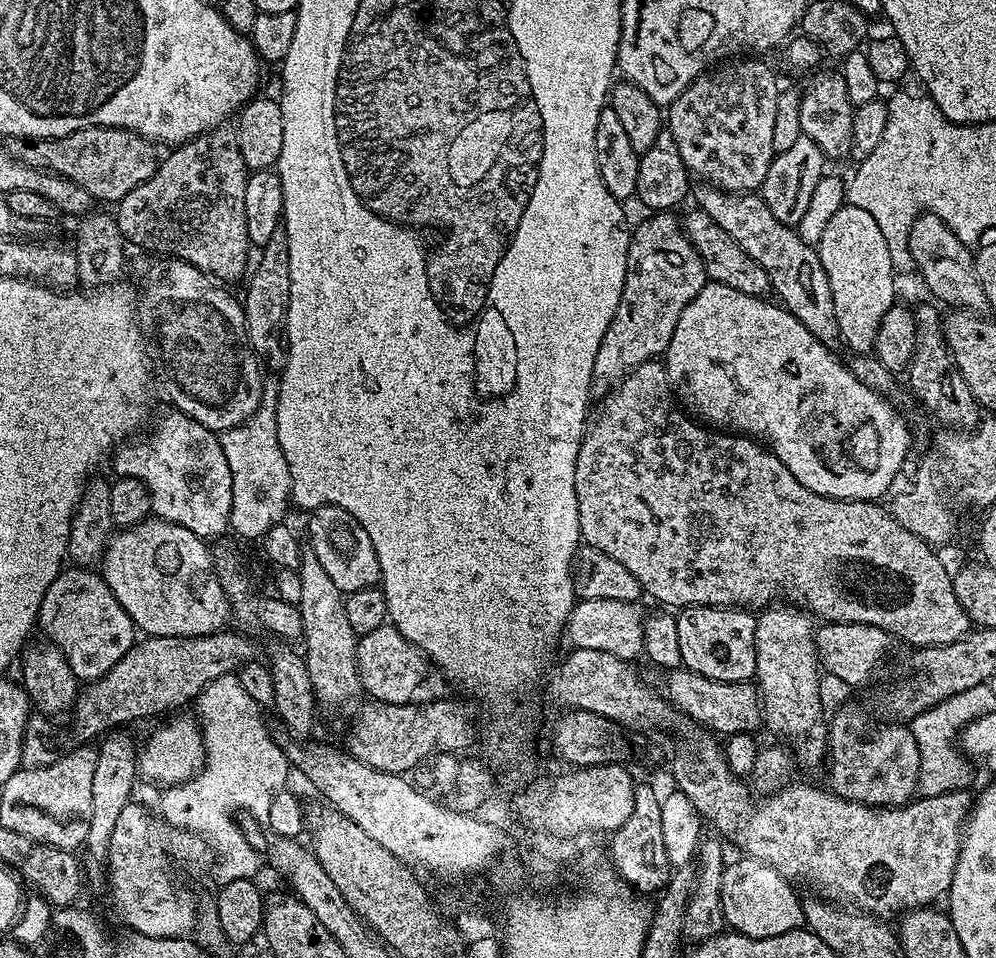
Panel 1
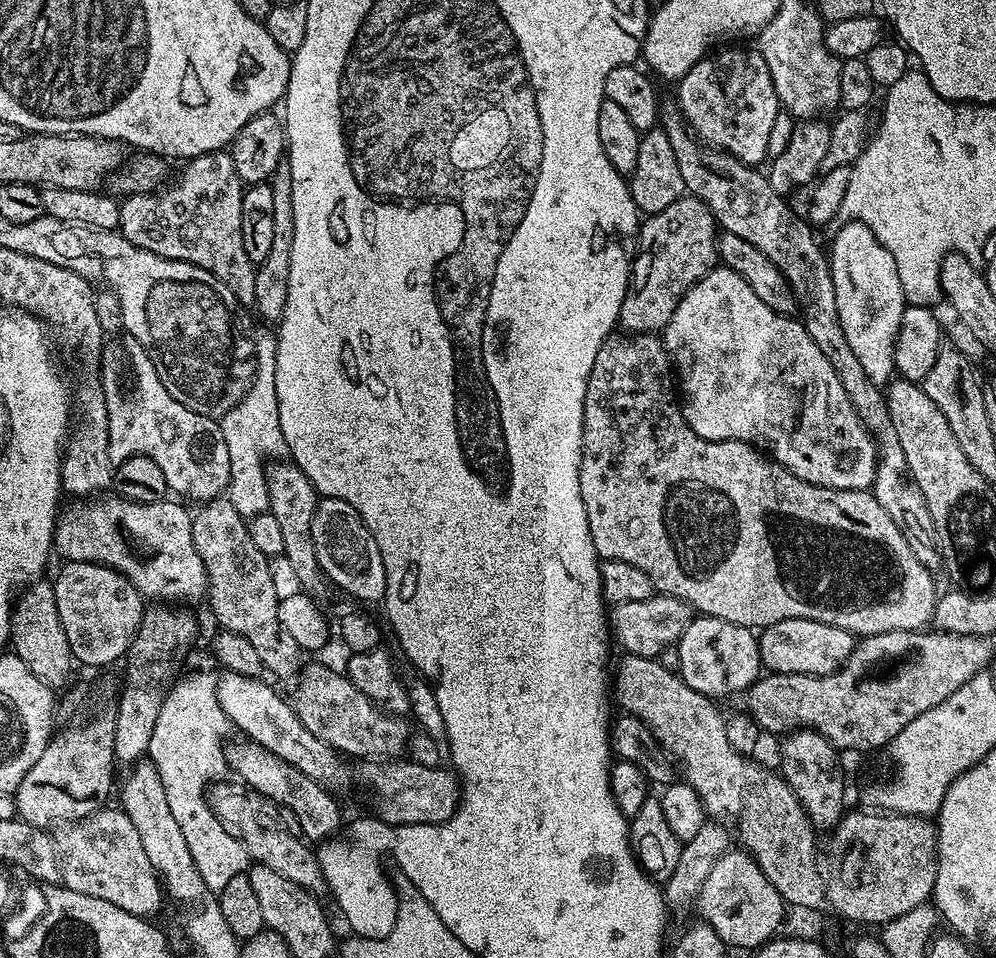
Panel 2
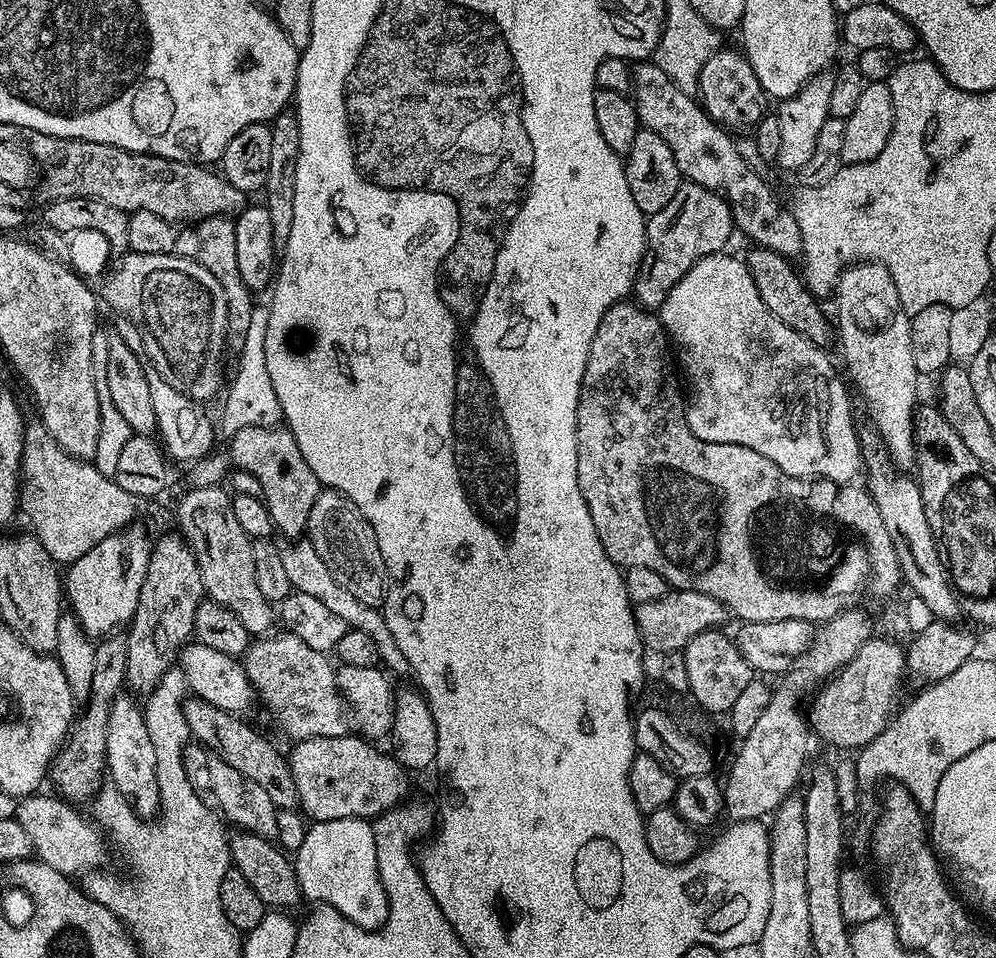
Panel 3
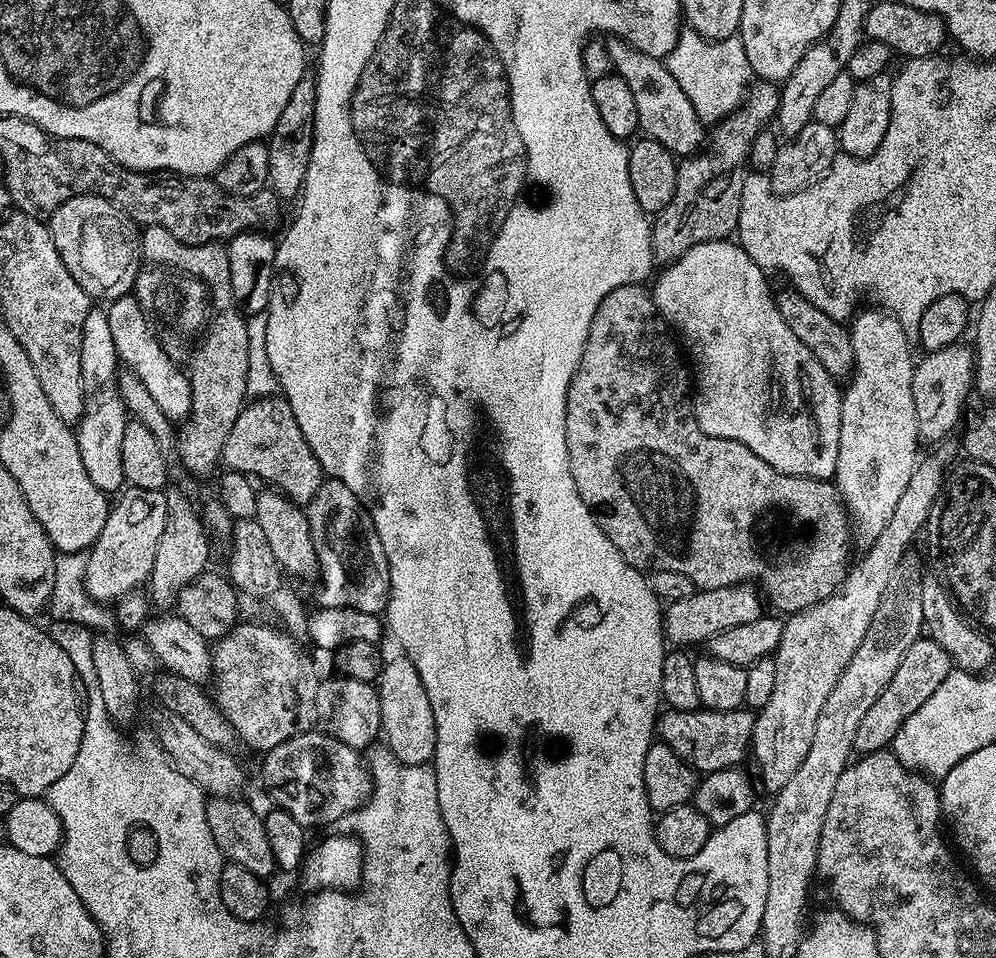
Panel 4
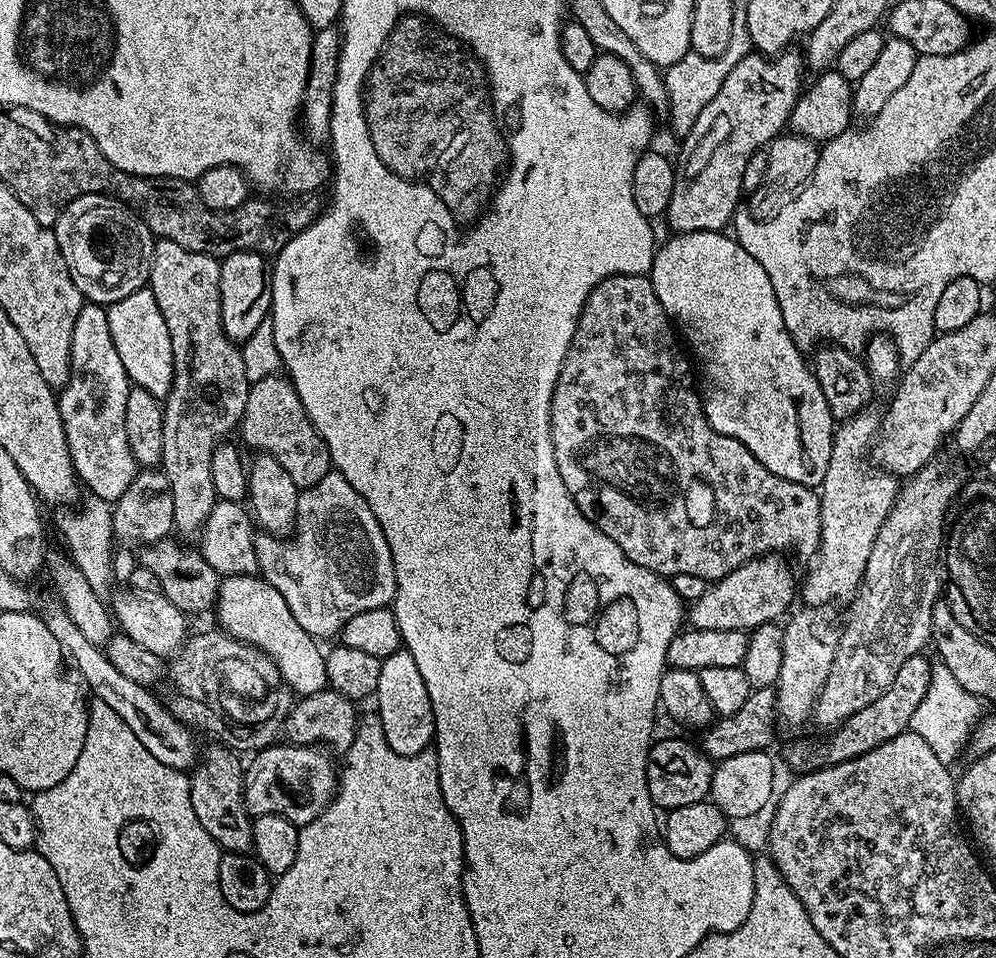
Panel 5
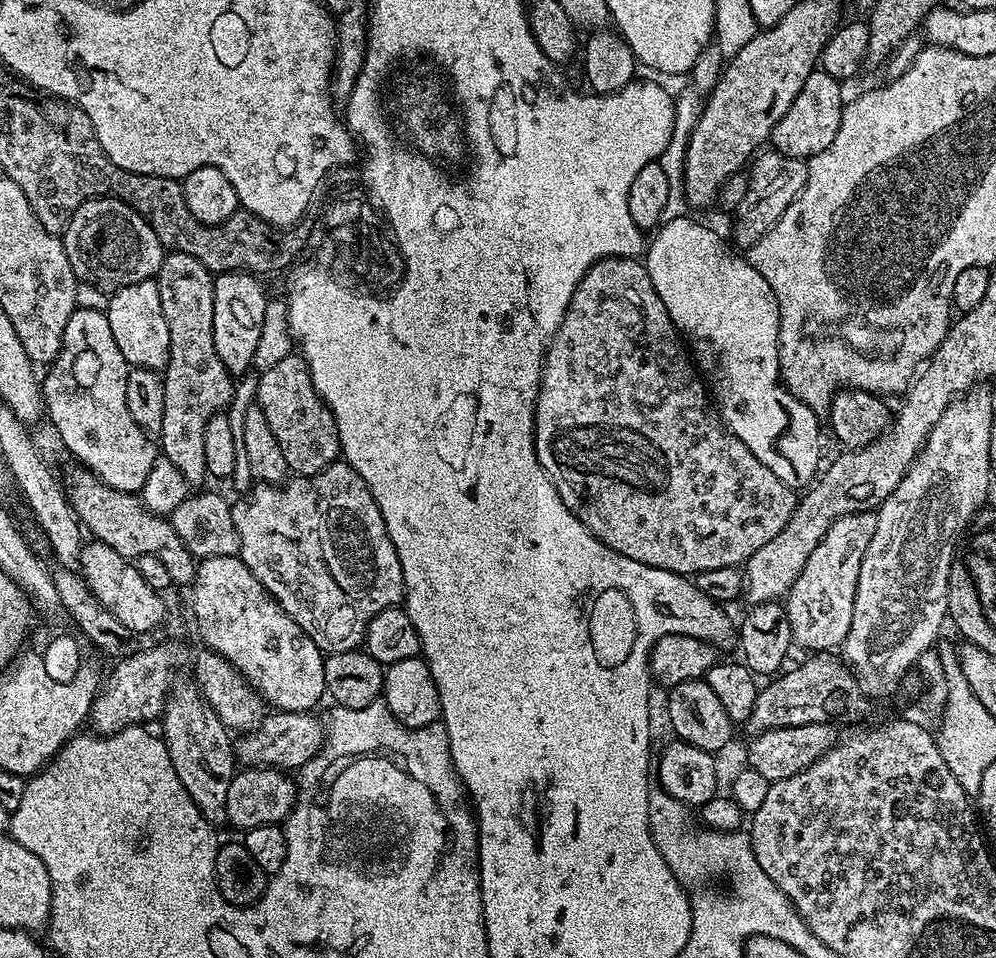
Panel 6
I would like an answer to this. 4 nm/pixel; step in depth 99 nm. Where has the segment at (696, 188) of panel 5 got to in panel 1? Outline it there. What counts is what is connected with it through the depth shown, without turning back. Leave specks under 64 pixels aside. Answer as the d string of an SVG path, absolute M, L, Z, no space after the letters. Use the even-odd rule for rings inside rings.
M660 210L649 220L631 229L632 241L628 247L628 265L626 278L622 286L622 298L618 302L618 310L614 310L614 318L610 318L610 326L606 326L606 334L602 338L602 346L598 346L598 358L594 358L592 378L595 391L607 393L617 382L624 379L642 362L663 357L670 346L670 338L674 338L674 326L678 326L678 318L682 318L682 310L703 290L709 278L704 272L704 263L684 233L681 217L668 210Z

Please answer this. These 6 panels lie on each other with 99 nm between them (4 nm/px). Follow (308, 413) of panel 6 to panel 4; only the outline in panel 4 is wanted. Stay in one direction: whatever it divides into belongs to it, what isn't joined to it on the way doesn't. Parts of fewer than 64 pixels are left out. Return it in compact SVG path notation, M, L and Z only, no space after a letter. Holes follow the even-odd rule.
M280 394L245 403L226 438L226 446L222 446L220 458L225 469L242 472L257 481L265 480L265 485L283 492L301 506L310 503L326 479L323 466L314 458L306 438L302 438L290 402Z

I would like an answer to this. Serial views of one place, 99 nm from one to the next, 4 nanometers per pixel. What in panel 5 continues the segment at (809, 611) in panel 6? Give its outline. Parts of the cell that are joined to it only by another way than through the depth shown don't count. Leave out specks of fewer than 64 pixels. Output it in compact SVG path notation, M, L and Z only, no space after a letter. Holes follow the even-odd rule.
M873 410L859 412L843 421L835 429L830 450L830 466L826 466L826 478L821 482L818 495L820 498L820 544L816 548L816 555L811 561L812 569L808 577L802 580L802 600L805 605L813 608L832 606L835 600L847 601L855 597L859 588L866 562L870 559L870 550L874 550L874 538L878 538L878 530L882 530L882 522L890 514L890 510L896 501L898 491L897 477L891 472L877 468L870 459L872 441L876 439L876 433L880 431L882 421L881 413Z

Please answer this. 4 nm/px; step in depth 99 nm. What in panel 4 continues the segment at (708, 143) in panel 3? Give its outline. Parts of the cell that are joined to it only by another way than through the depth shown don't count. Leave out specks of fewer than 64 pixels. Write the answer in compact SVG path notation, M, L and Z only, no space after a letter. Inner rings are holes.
M612 38L607 41L612 71L630 86L634 103L638 109L639 131L647 139L656 140L677 158L687 158L701 151L700 143L706 140L705 121L698 118L686 90L678 86L674 74L670 74L667 63L658 57L644 54L626 41Z

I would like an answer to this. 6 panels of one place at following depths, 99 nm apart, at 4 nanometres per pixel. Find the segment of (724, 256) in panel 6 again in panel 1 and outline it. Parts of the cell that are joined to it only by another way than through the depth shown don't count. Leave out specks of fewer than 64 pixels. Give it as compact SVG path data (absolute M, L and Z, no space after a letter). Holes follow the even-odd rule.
M709 282L682 310L682 318L674 326L674 338L670 338L666 367L677 401L697 421L716 430L755 438L814 494L835 500L876 502L895 482L912 436L907 422L892 409L893 401L858 382L851 367L843 368L832 355L779 303Z

